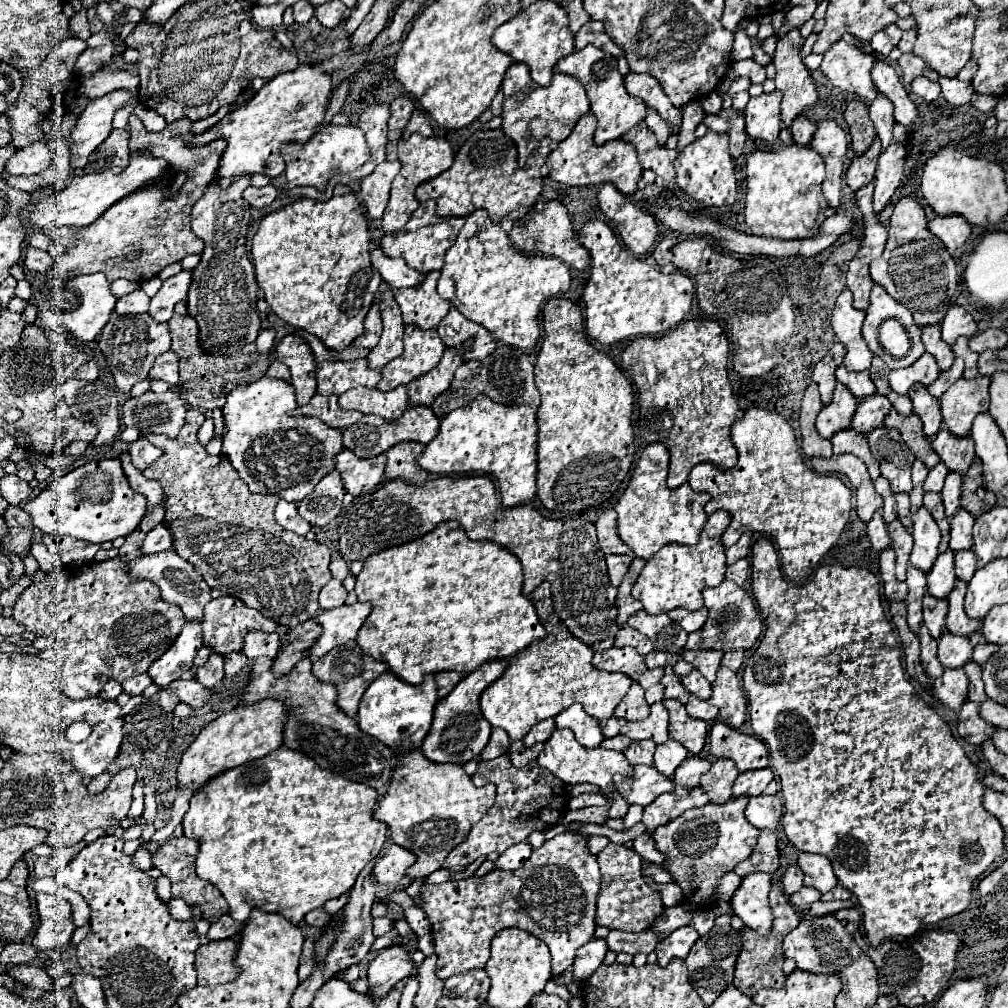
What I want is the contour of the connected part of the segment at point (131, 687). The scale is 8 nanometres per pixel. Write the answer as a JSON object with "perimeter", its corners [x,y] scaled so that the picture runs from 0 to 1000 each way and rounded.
{"perimeter":[[[143,667],[143,669],[139,669],[139,671],[131,671],[129,675],[123,675],[121,677],[121,683],[123,683],[123,687],[127,687],[127,688],[141,688],[143,687],[143,683],[145,681],[149,681],[151,679],[151,673]]]}

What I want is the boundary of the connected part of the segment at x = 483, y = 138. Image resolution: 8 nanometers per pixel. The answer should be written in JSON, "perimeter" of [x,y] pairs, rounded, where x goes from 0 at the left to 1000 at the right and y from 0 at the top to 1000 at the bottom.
{"perimeter":[[[474,129],[470,131],[456,147],[456,151],[452,153],[450,157],[450,163],[446,169],[438,171],[437,175],[425,179],[425,181],[419,181],[415,187],[413,187],[413,196],[417,200],[423,200],[427,196],[433,198],[433,212],[437,216],[444,216],[444,214],[462,214],[474,206],[480,206],[484,208],[486,216],[498,224],[504,224],[506,220],[518,216],[524,212],[524,208],[532,202],[536,190],[538,190],[538,165],[548,149],[548,139],[546,137],[540,137],[536,141],[536,145],[532,147],[530,155],[524,157],[524,165],[516,167],[514,161],[512,161],[512,145],[510,141],[498,131],[498,129]]]}

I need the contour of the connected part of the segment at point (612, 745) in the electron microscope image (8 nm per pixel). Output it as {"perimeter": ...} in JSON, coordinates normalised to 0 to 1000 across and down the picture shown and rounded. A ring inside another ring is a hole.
{"perimeter":[[[613,728],[613,730],[609,730],[609,732],[599,732],[595,740],[597,740],[597,742],[605,742],[605,744],[613,744],[613,746],[617,746],[617,744],[623,742],[623,738],[625,738],[625,732]]]}

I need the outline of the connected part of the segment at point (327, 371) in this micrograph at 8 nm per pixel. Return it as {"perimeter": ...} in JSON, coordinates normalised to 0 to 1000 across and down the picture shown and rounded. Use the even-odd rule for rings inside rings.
{"perimeter":[[[363,355],[347,359],[319,359],[313,363],[313,377],[317,391],[337,393],[353,383],[371,385],[377,377],[377,367],[367,365]]]}

